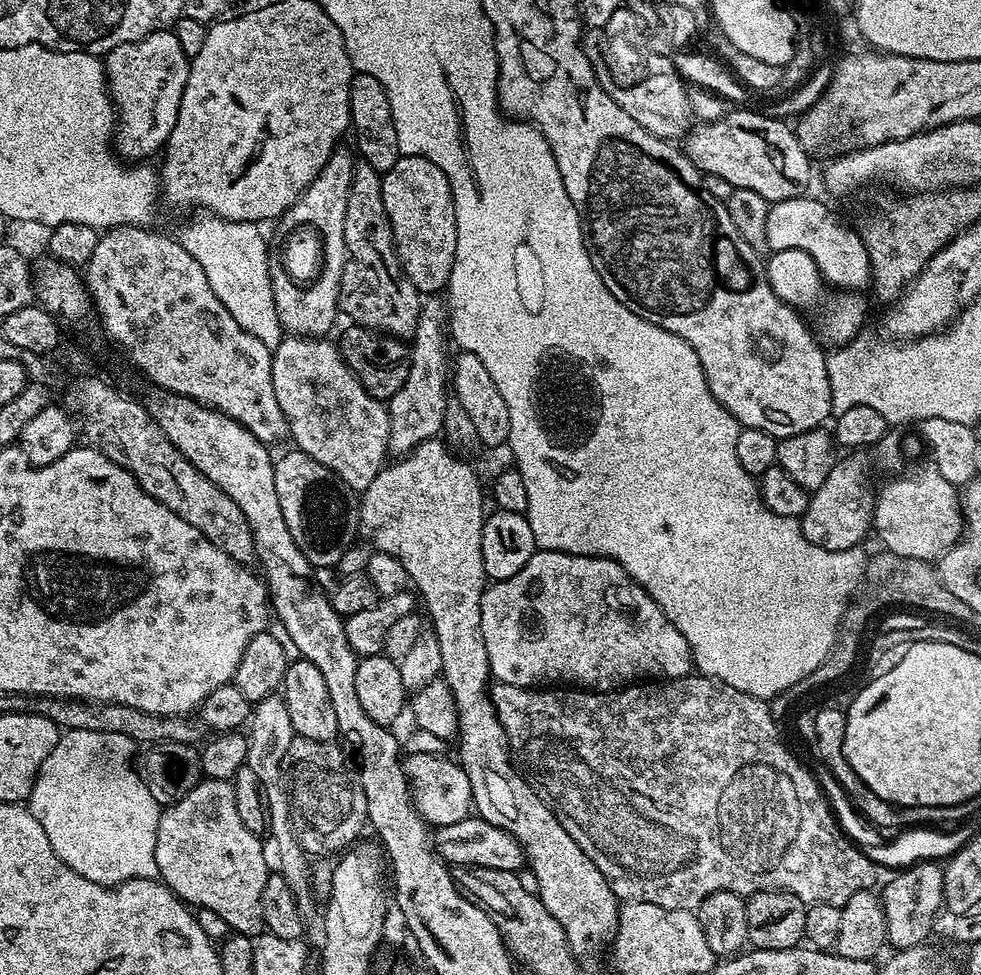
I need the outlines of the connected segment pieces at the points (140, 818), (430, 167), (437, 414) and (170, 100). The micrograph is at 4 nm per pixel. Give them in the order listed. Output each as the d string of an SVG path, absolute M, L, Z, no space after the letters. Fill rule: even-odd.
M67 729L61 735L54 750L42 762L40 773L32 787L26 806L42 822L50 846L70 870L90 878L90 882L115 886L127 880L154 880L160 871L154 858L154 846L158 834L158 822L162 806L146 790L146 782L140 777L134 757L137 745L126 734L114 734L102 730Z
M401 156L389 172L382 176L382 202L386 206L392 227L394 257L400 263L399 271L421 294L440 294L447 289L454 270L454 250L458 246L458 226L454 218L454 198L450 182L434 162L421 156Z
M439 297L421 303L418 326L412 337L406 382L386 401L388 409L388 452L393 457L407 456L422 442L439 437L444 424L444 411L449 405L450 380L446 362L446 323L448 310Z
M161 30L146 34L140 40L114 46L114 50L103 57L102 63L108 95L112 98L114 109L114 151L128 162L147 161L152 158L148 156L159 153L168 143L174 122L178 122L178 110L182 106L182 94L186 90L190 59L182 52L182 45L174 32Z

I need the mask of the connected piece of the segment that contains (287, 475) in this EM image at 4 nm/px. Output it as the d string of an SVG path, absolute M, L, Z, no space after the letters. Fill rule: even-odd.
M299 450L291 451L275 461L274 486L278 490L282 515L298 550L306 554L313 569L331 569L357 537L360 525L357 493L344 487L336 475L322 466L322 462L314 462L314 458Z

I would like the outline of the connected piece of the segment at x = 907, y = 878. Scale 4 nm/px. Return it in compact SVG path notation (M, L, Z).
M921 862L897 871L893 876L896 877L885 886L884 892L882 891L880 896L880 904L884 908L884 917L886 918L887 943L893 944L891 947L896 950L913 948L925 943L929 939L928 935L933 935L936 914L941 911L944 903L944 868L936 862Z

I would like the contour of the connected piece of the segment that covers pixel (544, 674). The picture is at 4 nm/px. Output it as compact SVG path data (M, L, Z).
M536 551L530 558L530 562L526 562L526 566L522 566L522 570L518 570L518 574L514 574L514 578L498 580L485 587L482 598L482 638L486 642L486 658L491 679L519 688L579 686L584 690L610 692L633 682L647 681L649 678L676 680L679 676L689 675L694 668L690 648L686 638L682 638L678 626L674 626L674 622L670 622L670 618L666 618L666 614L660 609L658 602L654 602L654 598L650 598L650 594L646 594L646 590L642 586L638 586L638 582L634 582L634 578L630 578L630 574L626 574L626 570L622 570L622 566L618 566L618 562L607 560L604 556L574 556L571 552Z

